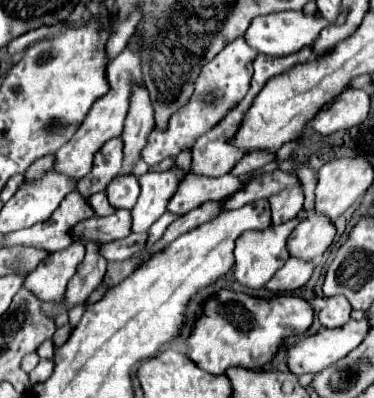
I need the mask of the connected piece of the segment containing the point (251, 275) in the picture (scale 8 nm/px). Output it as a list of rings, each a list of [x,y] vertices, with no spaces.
[[[296,219],[284,223],[284,225],[276,225],[276,227],[268,227],[264,231],[248,231],[244,233],[238,241],[236,241],[236,265],[234,265],[234,277],[248,289],[262,289],[272,275],[284,265],[284,261],[288,261],[288,249],[286,249],[286,239],[290,235],[290,231],[296,227]]]

